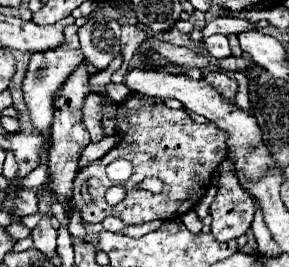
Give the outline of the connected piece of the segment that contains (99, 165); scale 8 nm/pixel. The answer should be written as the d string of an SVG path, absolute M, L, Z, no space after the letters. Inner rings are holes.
M130 94L124 102L116 104L114 128L118 136L116 146L110 152L106 152L100 160L94 160L86 168L78 170L74 178L74 204L80 210L84 222L102 222L104 216L116 216L124 224L174 220L200 202L200 198L210 188L212 174L226 158L228 134L224 130L220 130L214 122L194 122L184 108L168 110L160 98ZM116 158L130 160L134 170L132 176L126 182L122 182L122 186L126 188L126 198L120 204L110 206L104 200L104 194L114 184L106 176L106 166L110 164L110 160ZM144 178L160 178L164 182L164 190L160 194L150 194L138 188L138 184ZM82 182L88 182L88 194L92 196L90 202L82 200Z

